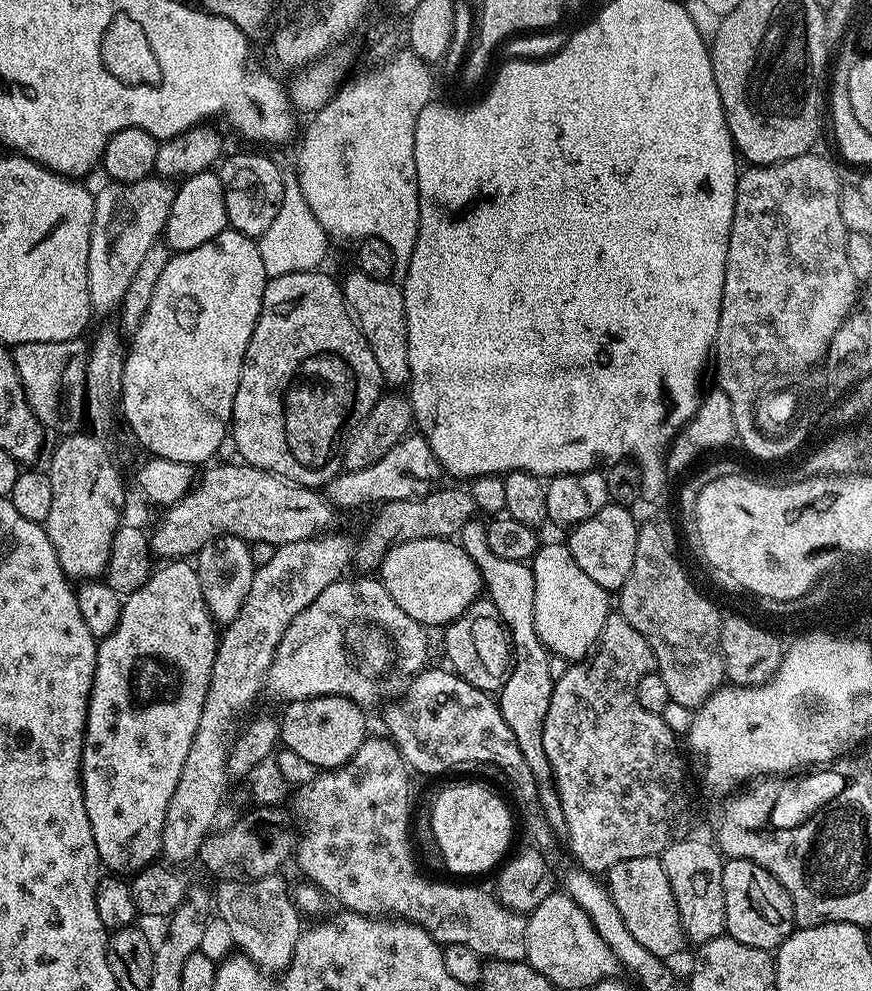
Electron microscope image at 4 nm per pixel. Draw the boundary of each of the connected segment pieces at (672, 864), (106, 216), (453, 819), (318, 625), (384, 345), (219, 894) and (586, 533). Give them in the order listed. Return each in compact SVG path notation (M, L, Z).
M688 839L676 840L659 857L666 870L666 878L670 878L674 902L678 902L678 914L685 937L691 943L693 940L693 945L699 946L707 940L725 935L726 932L726 898L722 894L724 860L715 843Z
M153 174L146 180L118 184L105 183L101 192L95 193L94 222L90 234L90 258L86 266L86 286L90 290L90 306L97 317L119 313L122 298L126 298L126 290L134 273L138 270L142 258L146 258L150 246L154 246L164 235L164 227L168 221L168 211L176 197L176 188L169 181Z
M452 784L449 788L444 788L436 796L436 801L432 804L432 836L436 839L436 848L440 851L440 856L444 859L444 864L453 872L456 878L472 878L468 876L480 876L483 872L488 872L492 867L495 869L509 855L508 847L512 844L512 812L508 809L508 804L496 792L491 792L484 784Z
M368 574L357 577L357 580L341 578L326 586L326 590L286 626L286 634L282 634L282 642L278 642L266 681L270 692L272 688L273 694L281 696L284 702L309 700L315 696L341 696L361 706L383 705L403 697L413 678L429 663L425 625L414 622L410 614L398 610L398 602L390 598L379 578Z
M351 270L342 279L342 291L348 311L352 313L357 326L362 330L370 350L374 350L374 358L378 361L378 370L382 370L382 378L385 385L392 390L400 388L411 381L410 360L408 358L408 339L406 338L406 302L404 301L404 290L399 283L392 280L379 280L362 274L359 270Z
M272 873L250 882L222 882L212 894L215 915L233 926L235 947L269 974L279 974L287 968L302 931L301 913L281 876Z
M608 503L598 514L586 518L581 524L575 524L567 533L566 543L570 554L574 554L574 562L582 566L582 571L589 578L594 578L598 586L609 590L619 590L630 574L630 566L634 566L634 546L638 520L631 516L627 507Z

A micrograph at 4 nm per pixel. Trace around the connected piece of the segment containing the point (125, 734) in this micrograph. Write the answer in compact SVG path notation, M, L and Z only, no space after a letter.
M184 558L169 560L160 567L153 571L142 587L131 592L129 596L123 597L120 605L120 617L114 626L114 630L97 643L96 669L92 675L92 693L88 696L88 717L84 731L84 753L80 763L80 777L84 787L86 814L90 818L90 826L94 830L94 842L98 846L100 862L112 874L135 874L151 865L161 855L160 843L166 822L166 810L170 806L170 798L174 798L174 788L178 786L182 766L186 766L186 754L190 754L194 734L200 725L206 694L210 690L210 674L214 670L218 625L212 619L208 603L202 598L202 586L198 582L195 567Z

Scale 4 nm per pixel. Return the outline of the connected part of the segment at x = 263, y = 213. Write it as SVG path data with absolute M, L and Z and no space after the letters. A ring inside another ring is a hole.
M240 152L226 160L219 165L218 175L226 198L226 214L231 231L258 238L269 228L270 222L274 222L278 206L282 206L284 172L270 157L259 156L256 152Z

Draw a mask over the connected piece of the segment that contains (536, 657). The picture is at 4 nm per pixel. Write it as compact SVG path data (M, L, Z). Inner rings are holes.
M472 517L457 532L456 538L466 554L479 566L481 583L487 599L494 602L499 617L508 628L512 644L511 674L500 689L496 701L500 713L506 719L507 726L514 733L522 756L529 763L530 772L534 774L537 785L537 803L544 816L543 821L551 831L563 833L565 828L565 812L559 792L555 789L552 778L552 763L543 745L542 730L545 728L546 713L553 698L555 678L551 674L552 656L537 631L534 630L534 576L531 565L525 561L504 560L492 554L488 548L487 523L481 517Z

